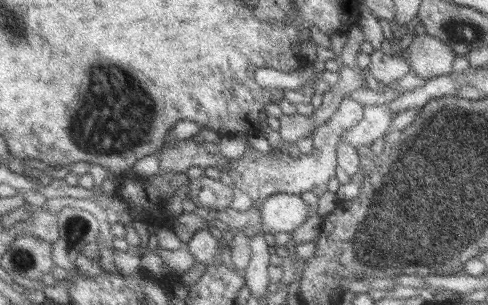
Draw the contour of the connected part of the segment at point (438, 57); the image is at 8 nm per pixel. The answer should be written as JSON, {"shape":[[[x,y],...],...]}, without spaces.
{"shape":[[[426,34],[417,35],[407,49],[392,54],[408,59],[410,70],[424,81],[451,73],[456,57],[450,45]]]}

